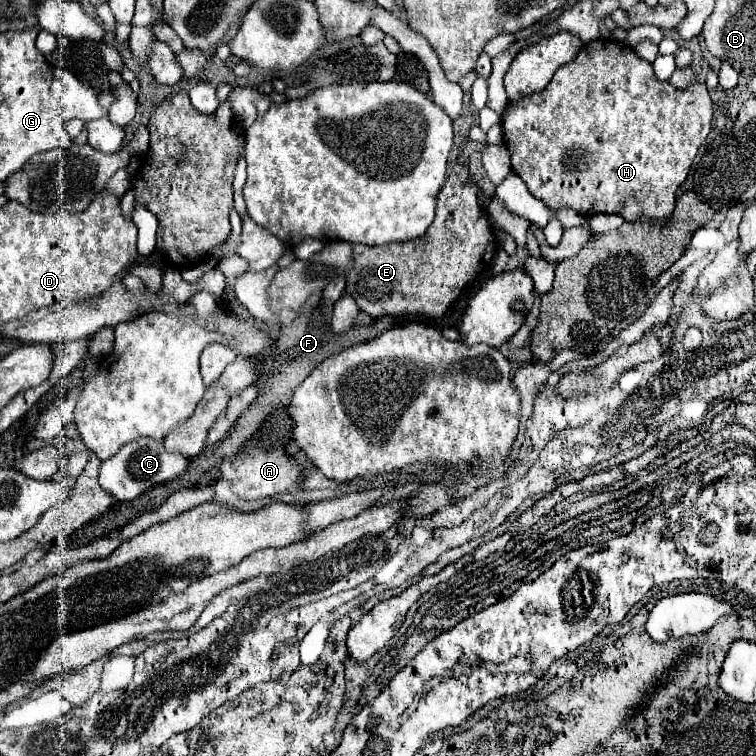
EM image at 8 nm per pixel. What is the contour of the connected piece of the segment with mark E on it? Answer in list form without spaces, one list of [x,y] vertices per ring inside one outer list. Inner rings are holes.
[[[451,175],[439,191],[435,223],[421,239],[379,247],[353,245],[353,265],[347,271],[345,291],[357,301],[357,307],[373,319],[385,315],[445,317],[463,287],[483,271],[497,251],[489,215],[479,207],[477,193],[475,183],[463,183],[457,175]]]

